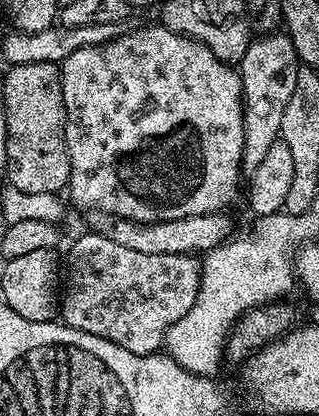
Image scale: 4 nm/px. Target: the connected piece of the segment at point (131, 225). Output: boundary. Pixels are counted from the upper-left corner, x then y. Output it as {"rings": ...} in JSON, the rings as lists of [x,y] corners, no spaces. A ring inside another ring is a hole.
{"rings":[[[217,212],[202,216],[186,216],[182,220],[146,223],[131,222],[125,218],[113,221],[111,217],[100,216],[97,217],[95,229],[100,232],[110,231],[114,244],[122,244],[122,248],[134,248],[134,252],[146,252],[150,256],[167,254],[203,256],[233,237],[234,229],[232,230],[232,222],[227,218],[228,216],[227,213]]]}

